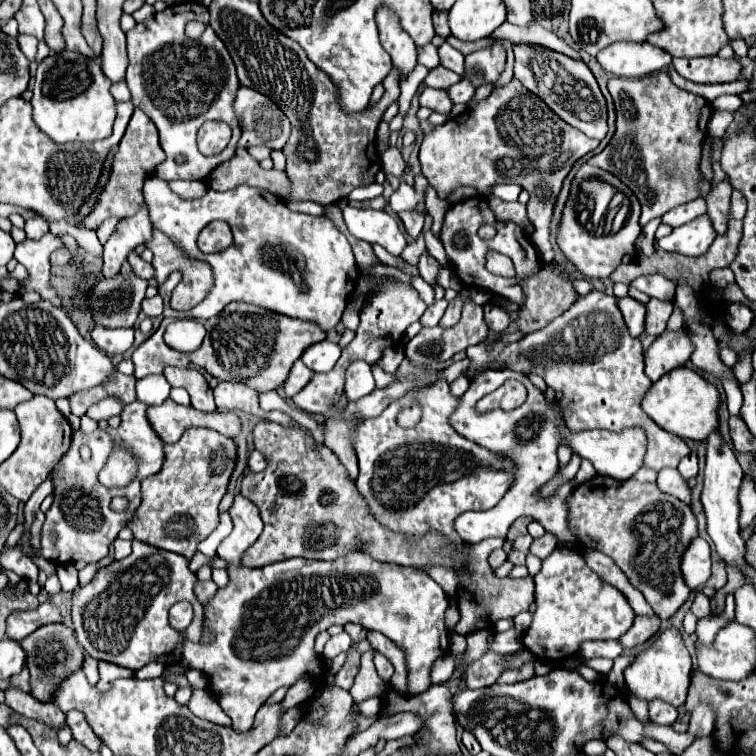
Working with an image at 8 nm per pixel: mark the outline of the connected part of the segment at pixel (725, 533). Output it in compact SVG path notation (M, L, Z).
M712 431L706 439L706 467L704 467L704 489L702 489L702 505L708 521L708 535L714 541L718 555L724 559L724 563L734 563L740 571L744 571L746 565L746 543L742 541L738 529L738 489L740 481L744 477L742 467L736 461L734 451L728 447L728 441L722 437L720 431Z

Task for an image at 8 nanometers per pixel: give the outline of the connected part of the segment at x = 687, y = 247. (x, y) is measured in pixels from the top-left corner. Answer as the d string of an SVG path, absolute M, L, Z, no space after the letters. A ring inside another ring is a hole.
M702 215L682 227L676 227L668 237L658 239L658 247L686 257L700 257L708 251L714 237L716 231L712 229L708 215Z

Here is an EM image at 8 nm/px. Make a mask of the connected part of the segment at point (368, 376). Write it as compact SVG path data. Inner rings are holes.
M362 360L352 362L345 376L344 392L348 395L348 401L358 401L372 389L374 389L374 377L370 365Z

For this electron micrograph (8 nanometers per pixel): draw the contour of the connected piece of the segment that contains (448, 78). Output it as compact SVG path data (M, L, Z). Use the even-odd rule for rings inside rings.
M436 67L436 69L432 69L428 73L428 77L424 79L424 85L426 87L436 87L436 89L448 89L450 85L458 83L460 79L462 77L458 73L452 73L452 71L444 69L444 67Z

